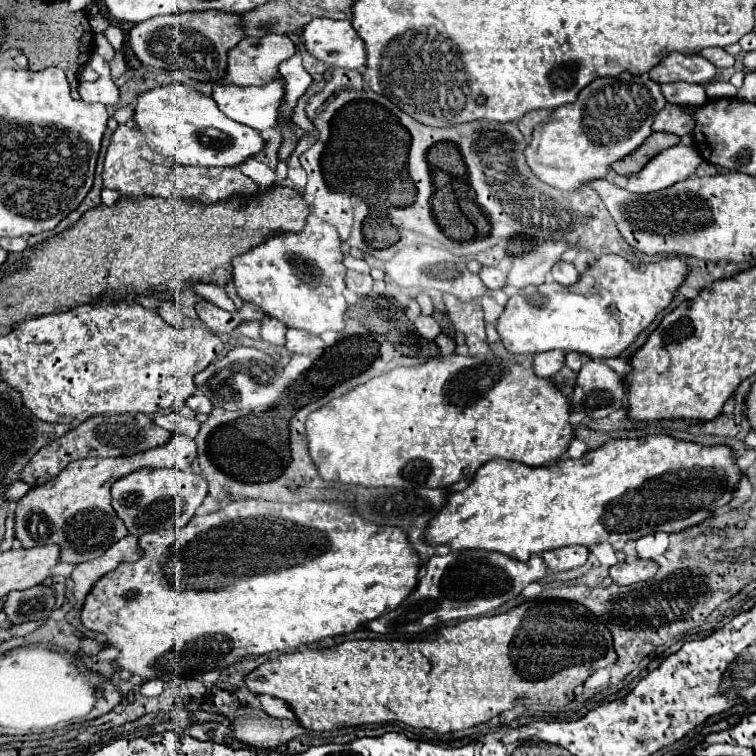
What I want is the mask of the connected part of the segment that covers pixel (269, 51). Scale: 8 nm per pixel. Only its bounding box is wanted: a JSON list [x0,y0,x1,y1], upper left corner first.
[221,34,293,86]

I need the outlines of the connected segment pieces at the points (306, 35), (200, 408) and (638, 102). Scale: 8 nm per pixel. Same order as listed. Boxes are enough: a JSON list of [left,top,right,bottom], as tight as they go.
[[303,18,367,70],[187,394,213,414],[525,74,667,190]]

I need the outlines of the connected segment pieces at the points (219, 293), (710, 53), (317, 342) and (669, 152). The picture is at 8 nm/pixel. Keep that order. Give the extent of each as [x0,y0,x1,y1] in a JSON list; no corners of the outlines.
[[189,282,237,312],[701,48,735,68],[285,330,323,354],[627,144,703,194]]

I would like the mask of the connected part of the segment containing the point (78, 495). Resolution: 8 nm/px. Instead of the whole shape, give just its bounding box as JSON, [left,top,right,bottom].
[15,434,197,564]

